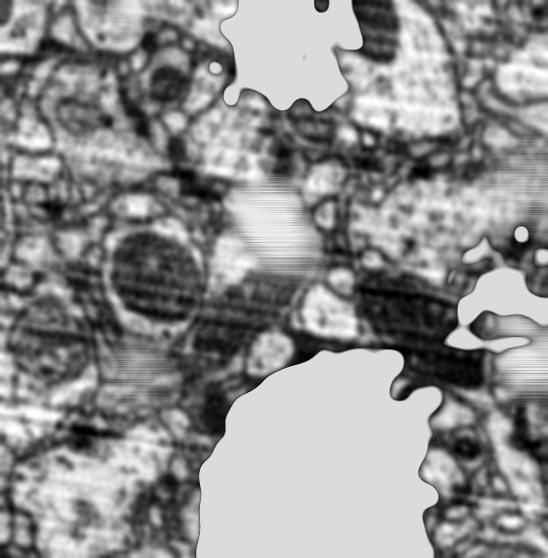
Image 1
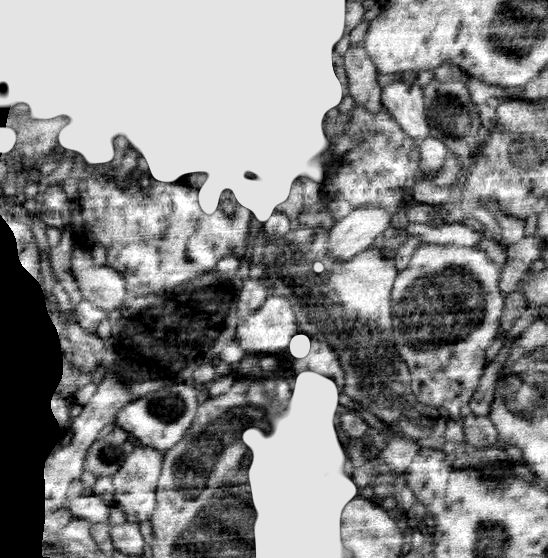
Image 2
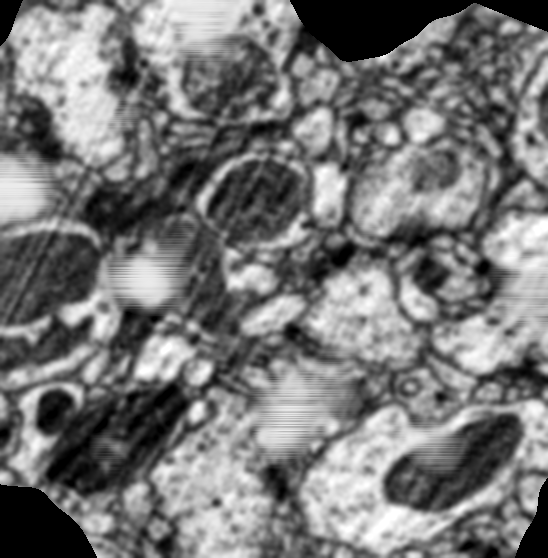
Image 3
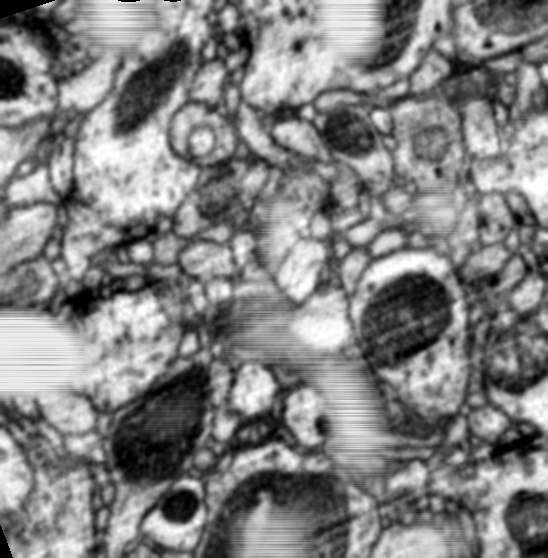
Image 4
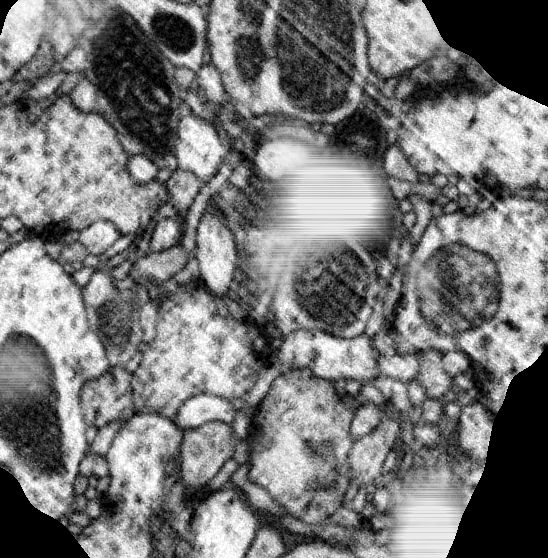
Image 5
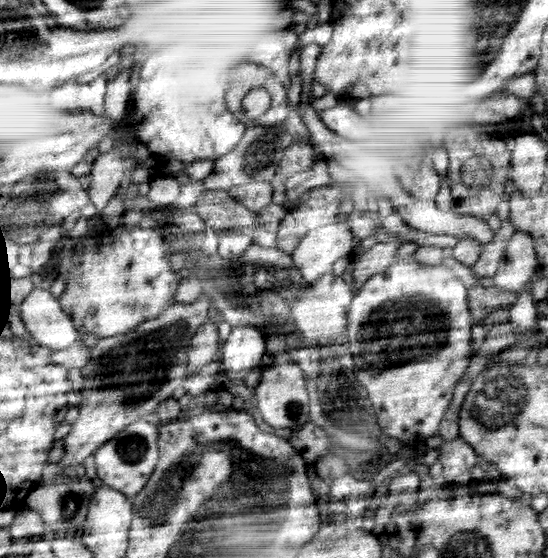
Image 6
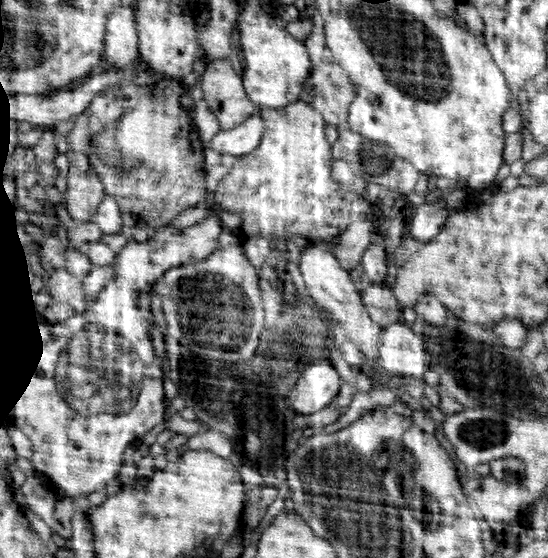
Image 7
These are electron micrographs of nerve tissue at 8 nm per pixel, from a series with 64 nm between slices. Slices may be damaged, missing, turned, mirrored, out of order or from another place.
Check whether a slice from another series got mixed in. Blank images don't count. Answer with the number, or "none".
none

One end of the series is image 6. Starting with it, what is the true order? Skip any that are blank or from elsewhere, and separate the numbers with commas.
6, 4, 2, 1, 3, 5, 7

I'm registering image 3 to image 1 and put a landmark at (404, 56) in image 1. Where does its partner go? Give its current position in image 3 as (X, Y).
(388, 504)

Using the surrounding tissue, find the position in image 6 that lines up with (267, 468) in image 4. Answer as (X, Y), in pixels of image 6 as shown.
(228, 436)

